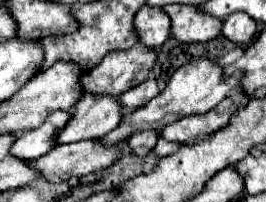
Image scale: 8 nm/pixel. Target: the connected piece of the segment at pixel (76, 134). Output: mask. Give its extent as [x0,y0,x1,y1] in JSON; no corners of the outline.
[55,95,121,145]

